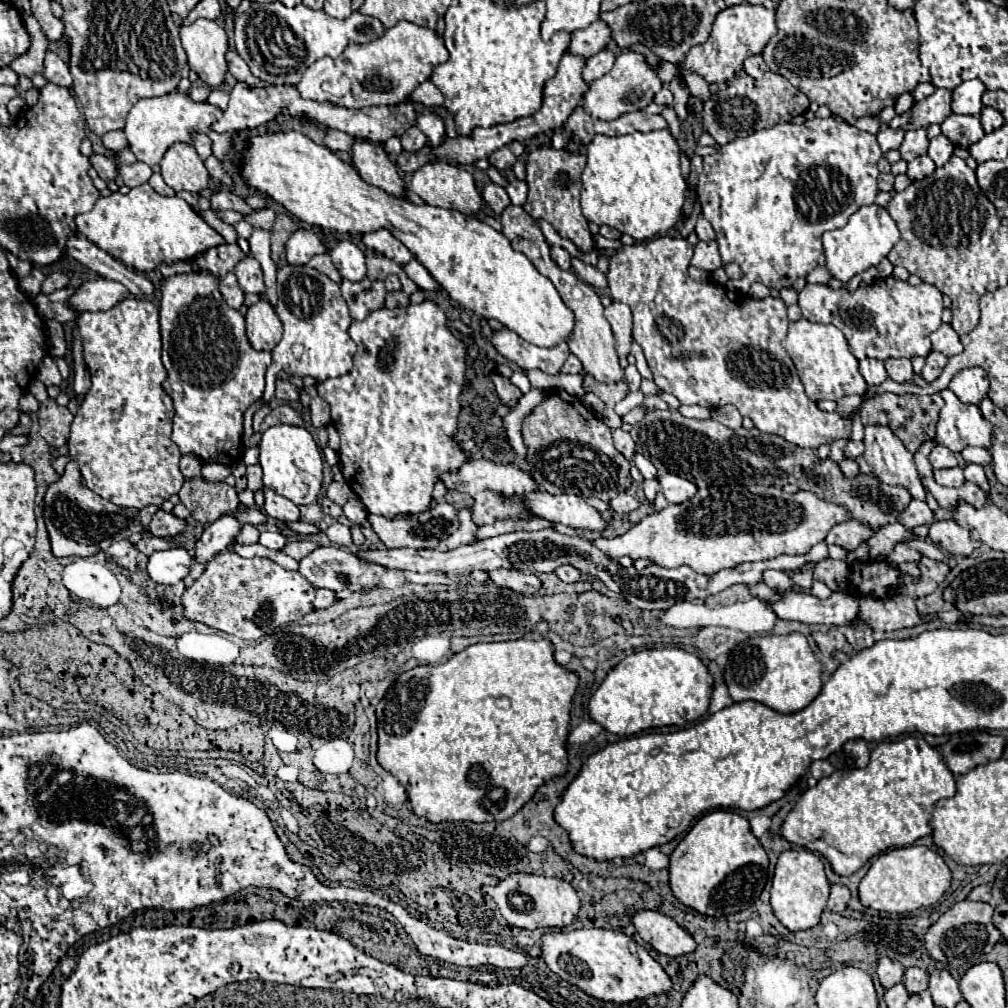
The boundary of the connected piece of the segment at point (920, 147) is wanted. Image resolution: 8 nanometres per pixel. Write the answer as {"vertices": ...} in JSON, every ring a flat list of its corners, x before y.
{"vertices":[[925,129,907,131,905,133,905,139,903,139,901,147,899,147,899,153,901,153,901,157,905,161,913,161,915,157,927,153,927,145,929,145,929,139,927,139]]}

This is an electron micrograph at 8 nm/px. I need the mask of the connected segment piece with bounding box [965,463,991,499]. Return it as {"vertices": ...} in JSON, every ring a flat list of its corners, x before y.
{"vertices":[[969,463,969,465,965,467,965,479,967,479,967,481,973,481,975,485,981,485,981,489,985,489,985,497,991,499,989,481,987,481,987,477,985,477,985,471,983,471,979,465]]}

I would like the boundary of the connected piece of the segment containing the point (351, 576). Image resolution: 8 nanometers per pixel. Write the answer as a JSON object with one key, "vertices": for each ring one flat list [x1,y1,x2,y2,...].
{"vertices":[[317,547,313,553,309,553,307,557,303,557,299,561,299,573,315,587,315,589,329,589,329,591,363,591,363,589,371,589,375,585,379,585,381,575,387,569,375,563,365,563,361,559,357,559,353,553,343,551,341,547]]}

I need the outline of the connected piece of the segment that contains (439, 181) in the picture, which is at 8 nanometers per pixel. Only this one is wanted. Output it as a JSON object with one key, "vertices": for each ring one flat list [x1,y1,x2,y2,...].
{"vertices":[[431,161,413,173,409,189,413,193,417,193,427,205,435,205,435,207,443,207,443,209,457,209,465,215,471,215,471,213,479,211,479,207,481,207,481,195,475,189,473,175,469,171,465,171,461,165]]}

